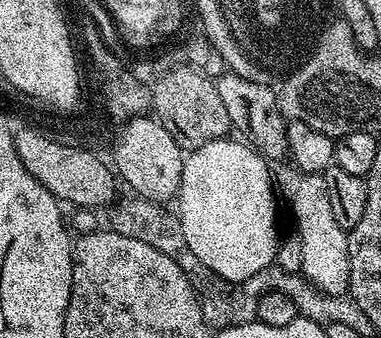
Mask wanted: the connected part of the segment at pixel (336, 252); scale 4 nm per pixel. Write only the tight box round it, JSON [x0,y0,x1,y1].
[281,166,351,295]

